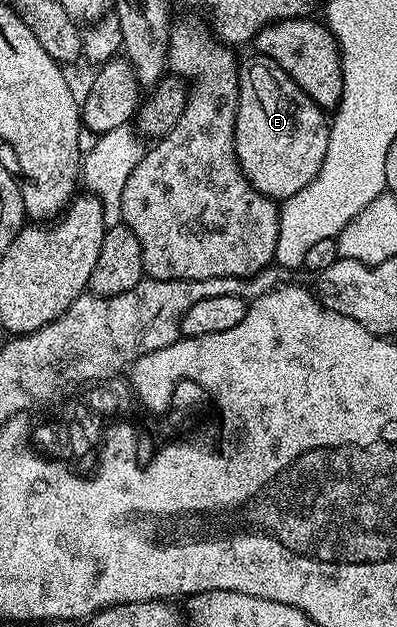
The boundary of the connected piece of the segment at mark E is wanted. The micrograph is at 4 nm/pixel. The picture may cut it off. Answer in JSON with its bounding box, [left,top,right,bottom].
[236,54,329,202]

